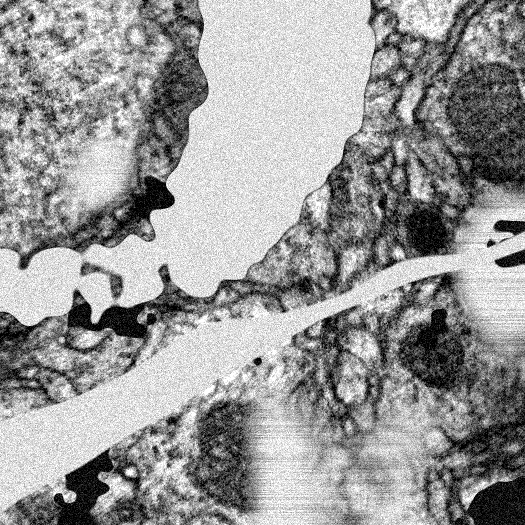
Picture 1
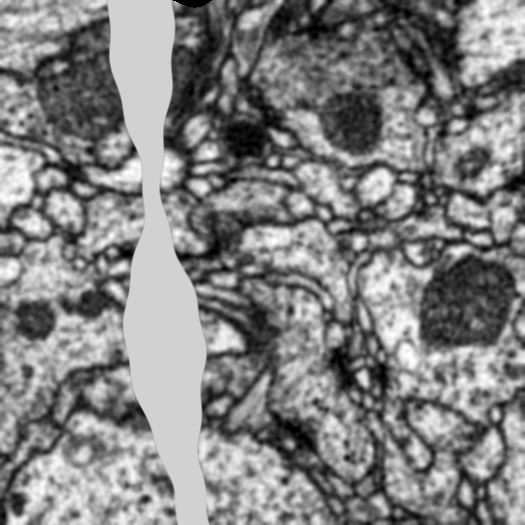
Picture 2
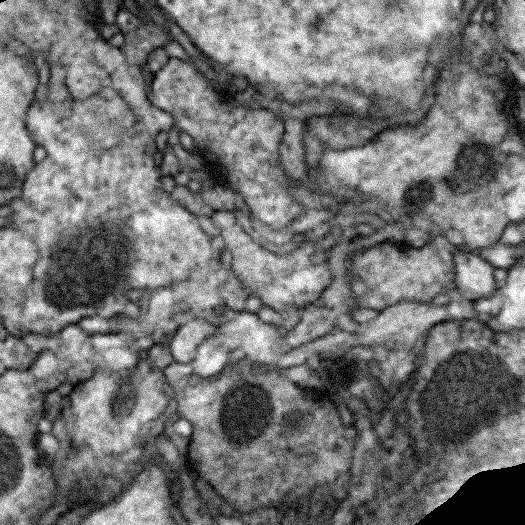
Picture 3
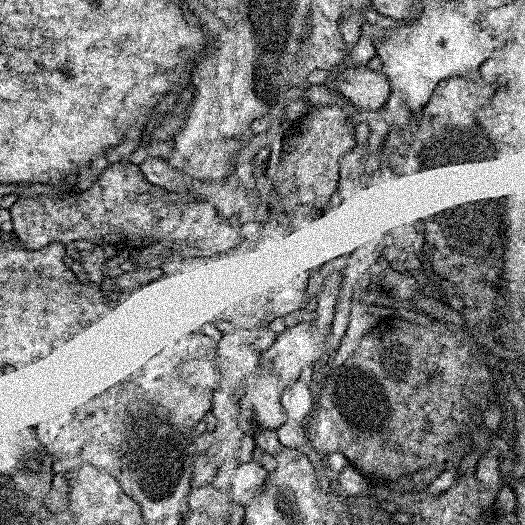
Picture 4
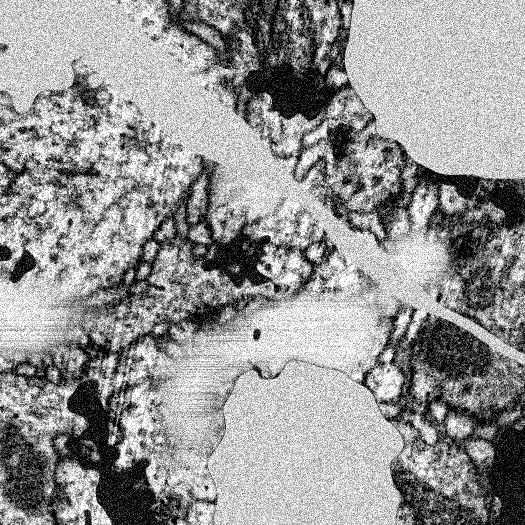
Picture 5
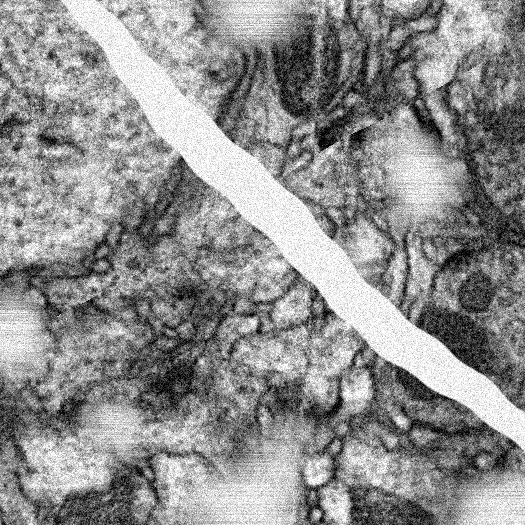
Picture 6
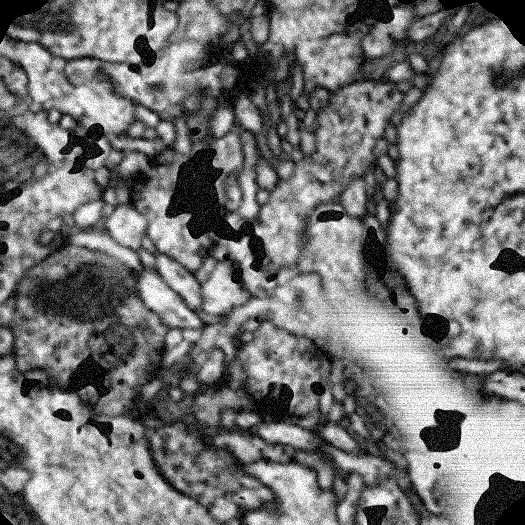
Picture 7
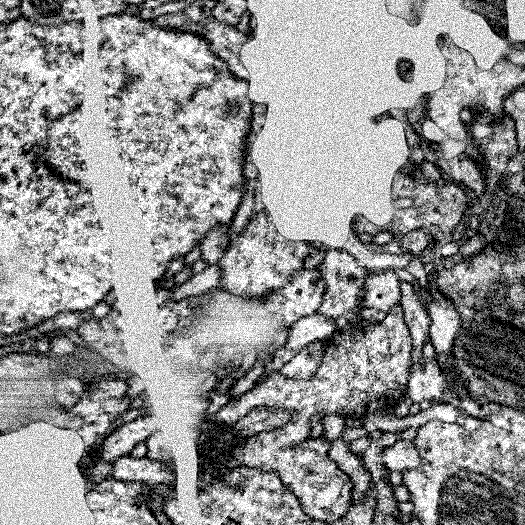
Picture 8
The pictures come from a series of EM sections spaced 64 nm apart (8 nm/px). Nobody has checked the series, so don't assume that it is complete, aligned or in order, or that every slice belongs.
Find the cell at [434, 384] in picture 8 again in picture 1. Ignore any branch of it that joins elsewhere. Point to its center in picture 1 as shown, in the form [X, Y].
[359, 340]

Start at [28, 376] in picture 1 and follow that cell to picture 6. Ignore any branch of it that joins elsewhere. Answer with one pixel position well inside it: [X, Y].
[95, 394]

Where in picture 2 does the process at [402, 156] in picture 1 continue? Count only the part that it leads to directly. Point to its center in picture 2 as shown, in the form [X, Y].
[200, 168]

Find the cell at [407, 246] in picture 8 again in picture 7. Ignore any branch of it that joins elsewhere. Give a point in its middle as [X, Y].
[211, 370]

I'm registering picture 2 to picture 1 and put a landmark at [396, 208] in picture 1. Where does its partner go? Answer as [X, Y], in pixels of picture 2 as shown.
[233, 168]

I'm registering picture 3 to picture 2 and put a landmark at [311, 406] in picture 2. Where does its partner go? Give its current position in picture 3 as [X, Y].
[233, 122]

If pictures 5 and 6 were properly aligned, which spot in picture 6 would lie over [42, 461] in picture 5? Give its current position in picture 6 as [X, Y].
[1, 409]

